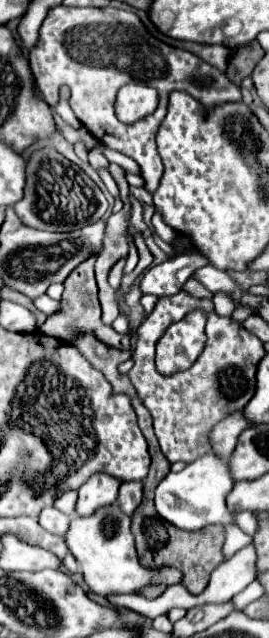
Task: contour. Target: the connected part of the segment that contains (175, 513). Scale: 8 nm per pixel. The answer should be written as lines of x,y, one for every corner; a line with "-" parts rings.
207,453
207,455
199,457
197,461
189,463
183,471
169,473
157,485
157,489
155,489
155,507
157,507
157,513
163,519
167,519
169,523
173,523
175,527
185,529
185,531
197,531
197,529
203,529
203,527
207,527
211,523
223,525
225,528
225,540
222,552
225,560
228,560
241,547
245,547
247,543
253,541
249,535
245,535
237,527
231,511
227,511
225,497
227,497
227,493
231,491
233,485
235,485
235,481
231,479
231,471
227,467
227,461
221,459
215,453

